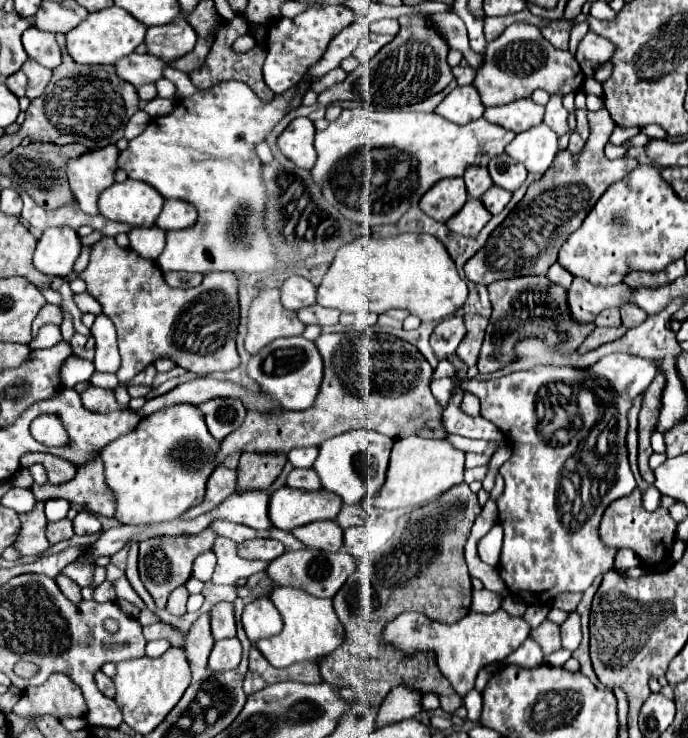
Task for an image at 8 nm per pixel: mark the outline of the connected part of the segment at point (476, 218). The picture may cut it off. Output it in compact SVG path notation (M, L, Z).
M468 199L464 207L452 219L446 221L446 225L452 233L464 235L464 237L476 237L480 229L490 221L490 217L492 215L486 211L480 199Z

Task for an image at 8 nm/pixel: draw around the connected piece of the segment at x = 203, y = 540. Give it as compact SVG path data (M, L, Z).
M208 527L202 533L192 535L192 537L154 537L154 539L140 541L140 561L138 561L140 579L142 579L144 587L148 589L148 593L152 595L152 599L154 599L154 603L156 603L158 609L166 607L168 595L176 587L184 585L190 579L194 559L200 553L212 549L214 539L216 539L216 533Z

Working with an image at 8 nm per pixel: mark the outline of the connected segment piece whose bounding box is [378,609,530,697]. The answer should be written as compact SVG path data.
M498 609L490 615L480 615L470 611L460 621L448 625L448 623L436 623L420 613L400 613L384 629L380 631L380 645L400 649L406 657L414 657L416 653L434 653L436 665L440 673L452 683L454 691L462 697L474 689L474 679L478 671L494 661L504 661L514 649L518 649L524 639L530 633L530 625L522 617L512 617L506 611Z

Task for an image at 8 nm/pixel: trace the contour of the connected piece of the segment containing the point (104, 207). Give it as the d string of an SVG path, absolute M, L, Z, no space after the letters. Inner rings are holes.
M126 179L104 189L98 199L98 211L106 219L130 223L134 227L152 227L160 215L164 197L148 183Z

